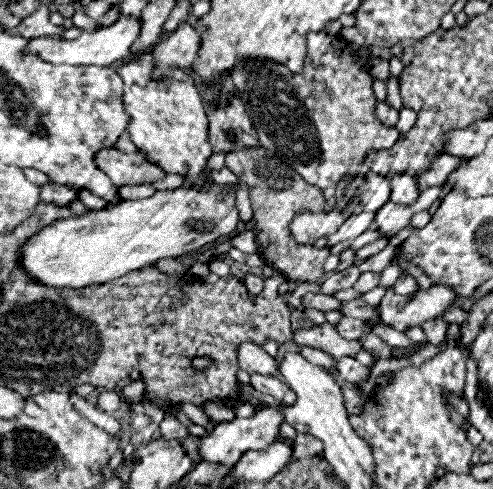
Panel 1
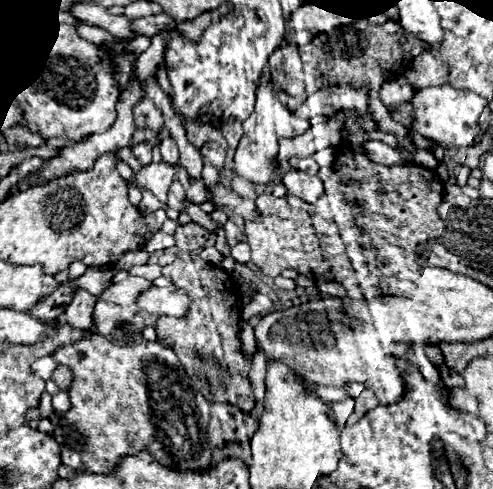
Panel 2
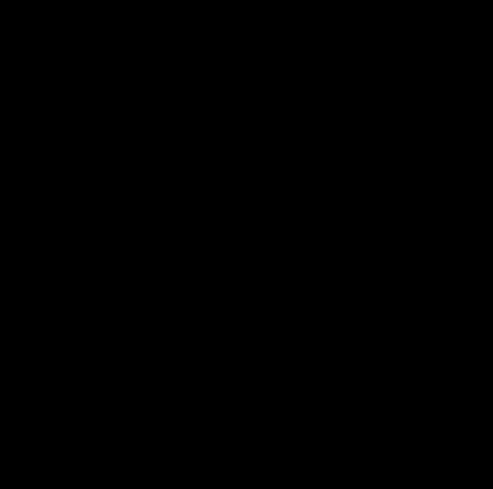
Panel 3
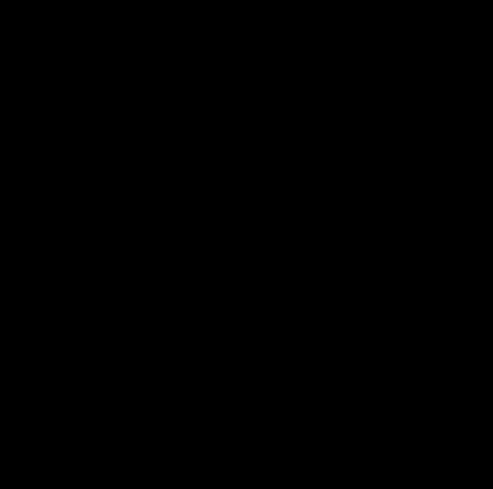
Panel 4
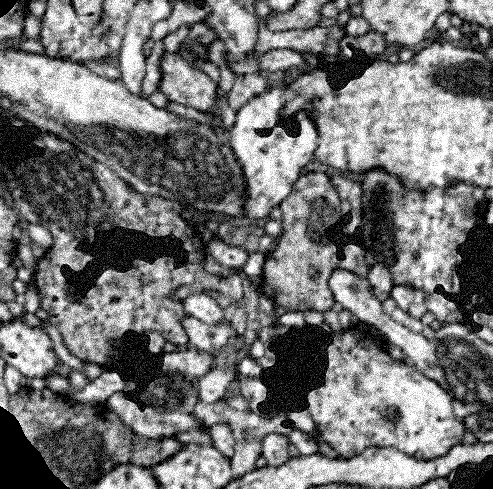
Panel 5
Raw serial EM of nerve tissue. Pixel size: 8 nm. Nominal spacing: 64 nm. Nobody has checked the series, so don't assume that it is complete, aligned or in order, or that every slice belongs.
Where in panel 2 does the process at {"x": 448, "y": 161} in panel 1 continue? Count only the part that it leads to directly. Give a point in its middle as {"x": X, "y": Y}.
{"x": 50, "y": 308}

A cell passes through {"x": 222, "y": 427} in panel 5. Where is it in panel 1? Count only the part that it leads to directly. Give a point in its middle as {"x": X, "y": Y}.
{"x": 351, "y": 370}

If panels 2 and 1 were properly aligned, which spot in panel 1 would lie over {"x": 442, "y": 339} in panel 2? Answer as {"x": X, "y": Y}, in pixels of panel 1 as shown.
{"x": 69, "y": 218}

